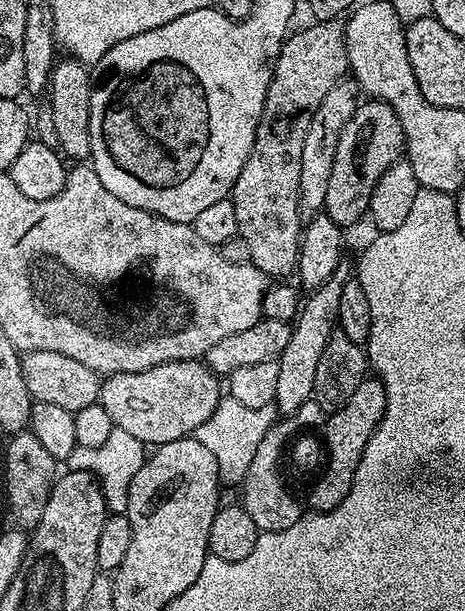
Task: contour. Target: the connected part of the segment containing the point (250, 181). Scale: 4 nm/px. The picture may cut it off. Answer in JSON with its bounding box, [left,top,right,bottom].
[230,21,348,279]

